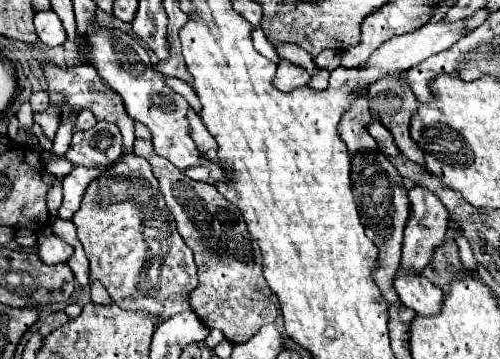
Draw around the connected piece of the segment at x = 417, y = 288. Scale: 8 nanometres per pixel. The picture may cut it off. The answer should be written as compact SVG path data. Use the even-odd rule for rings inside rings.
M423 274L397 278L393 286L399 294L399 300L405 306L413 308L419 316L433 316L441 312L443 292L435 284L431 284Z

